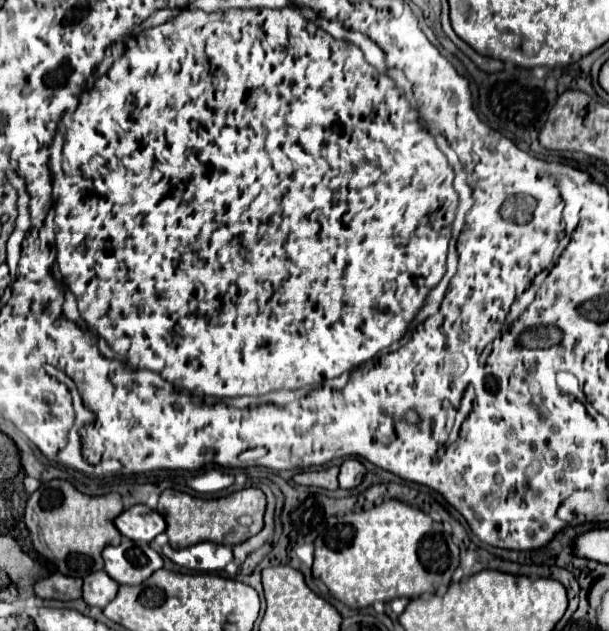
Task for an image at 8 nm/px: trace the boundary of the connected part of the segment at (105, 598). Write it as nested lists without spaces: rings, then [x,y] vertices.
[[[97,571],[85,577],[83,599],[87,605],[95,605],[103,609],[109,601],[113,601],[113,597],[117,595],[117,589],[119,589],[117,581],[113,581],[105,571]]]

